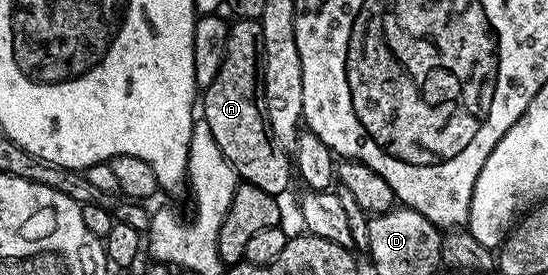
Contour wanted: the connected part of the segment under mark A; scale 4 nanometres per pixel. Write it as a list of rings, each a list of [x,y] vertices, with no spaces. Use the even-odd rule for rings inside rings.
[[[241,18],[232,21],[227,27],[227,47],[223,54],[223,60],[220,64],[220,70],[215,75],[213,82],[209,84],[207,89],[204,89],[201,94],[201,118],[209,124],[209,132],[213,132],[213,140],[217,140],[217,148],[221,148],[221,152],[225,156],[225,160],[229,160],[229,164],[235,169],[236,175],[242,181],[253,184],[257,188],[261,188],[261,192],[283,196],[287,190],[287,185],[290,184],[291,178],[293,182],[293,162],[289,157],[288,151],[283,149],[280,142],[276,142],[271,136],[270,130],[267,129],[267,119],[263,113],[261,99],[263,96],[263,49],[265,48],[265,36],[261,36],[261,24],[257,18]]]

